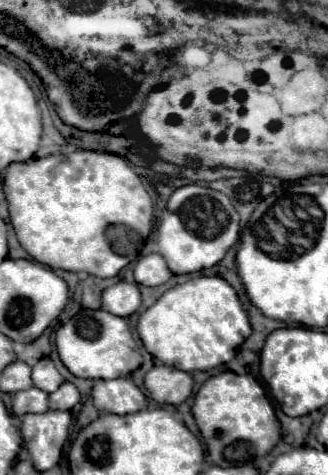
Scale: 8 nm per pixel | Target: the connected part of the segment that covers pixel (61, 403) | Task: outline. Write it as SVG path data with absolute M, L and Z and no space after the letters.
M62 383L52 395L50 395L50 409L70 411L80 401L80 391L72 383Z

